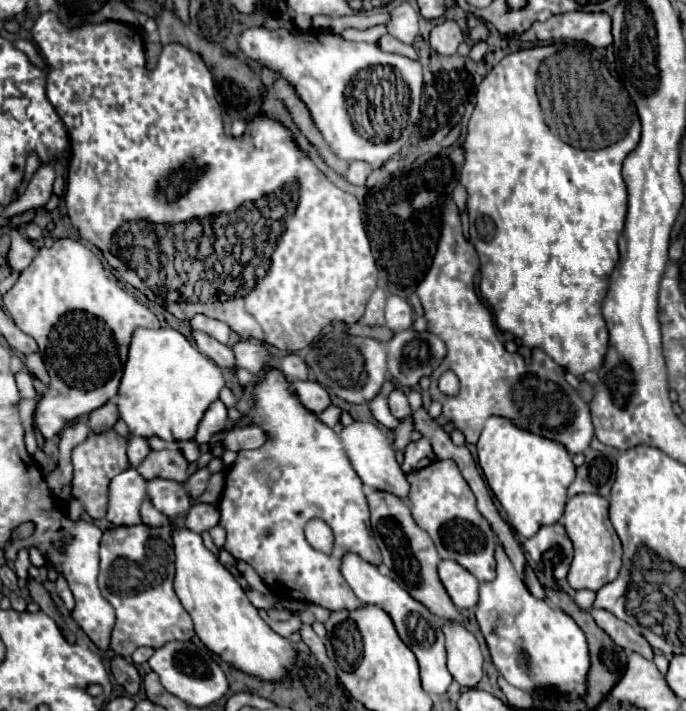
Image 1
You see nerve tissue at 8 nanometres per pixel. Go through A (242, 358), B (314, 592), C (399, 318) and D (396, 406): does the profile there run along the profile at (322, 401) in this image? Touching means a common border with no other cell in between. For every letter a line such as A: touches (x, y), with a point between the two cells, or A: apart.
A: apart
B: touches (299, 400)
C: apart
D: apart

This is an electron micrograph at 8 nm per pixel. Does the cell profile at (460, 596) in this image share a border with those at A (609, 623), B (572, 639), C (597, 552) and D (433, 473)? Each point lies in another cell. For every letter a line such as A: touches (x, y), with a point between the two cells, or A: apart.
A: apart
B: touches (478, 595)
C: apart
D: touches (463, 567)

